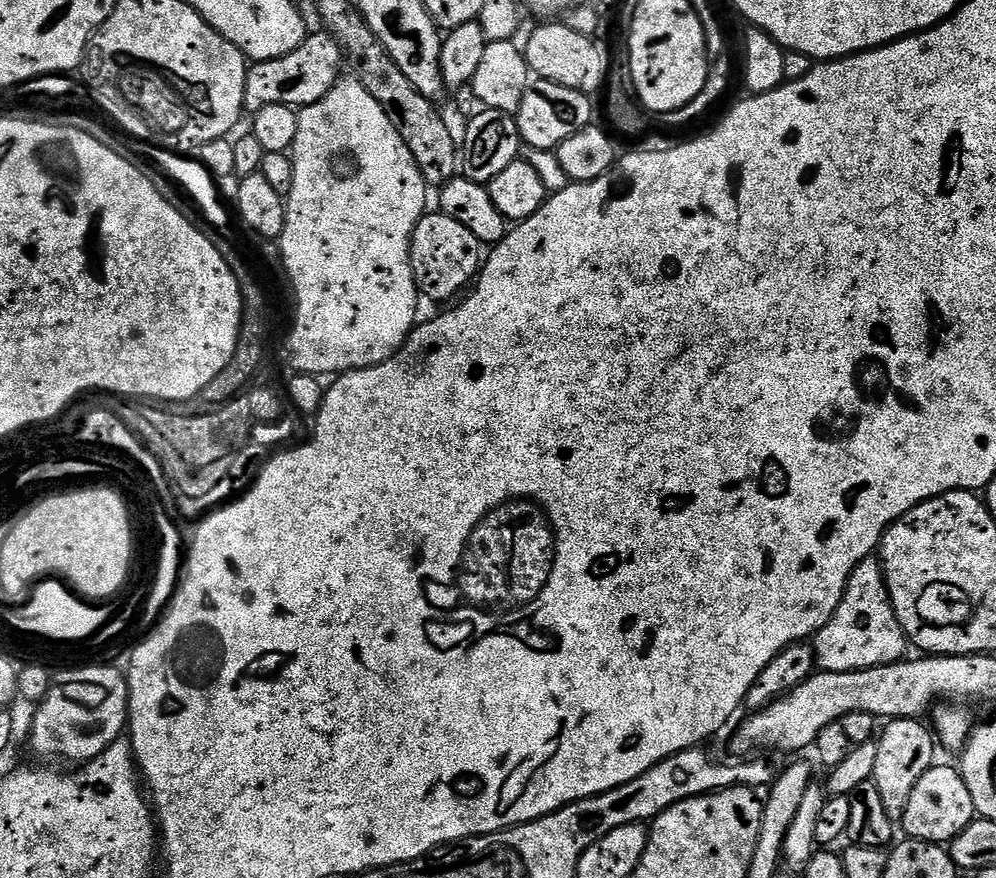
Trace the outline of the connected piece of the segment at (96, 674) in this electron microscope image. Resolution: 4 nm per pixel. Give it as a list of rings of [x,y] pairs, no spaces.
[[[80,668],[55,677],[50,694],[35,709],[32,748],[40,756],[87,762],[121,739],[128,723],[128,682],[116,668]]]

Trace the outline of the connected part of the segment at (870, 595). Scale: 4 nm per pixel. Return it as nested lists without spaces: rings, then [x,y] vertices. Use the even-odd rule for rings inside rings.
[[[866,559],[850,574],[842,602],[838,610],[834,610],[830,622],[826,622],[823,630],[814,637],[816,667],[821,672],[877,668],[905,659],[907,648],[910,648],[910,641],[892,609],[883,567],[879,559]]]

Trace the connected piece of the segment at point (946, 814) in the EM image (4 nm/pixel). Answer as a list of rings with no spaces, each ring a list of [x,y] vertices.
[[[933,766],[922,774],[922,778],[918,778],[918,786],[914,786],[914,791],[910,793],[910,802],[906,802],[902,821],[902,827],[911,839],[947,845],[962,830],[966,830],[968,823],[977,815],[963,775],[955,767],[952,768]]]

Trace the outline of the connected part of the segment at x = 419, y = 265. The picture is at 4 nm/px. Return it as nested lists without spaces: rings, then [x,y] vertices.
[[[432,211],[416,223],[412,235],[410,262],[416,279],[416,290],[421,297],[455,301],[477,279],[482,267],[482,245],[478,238],[474,238],[474,234],[470,234],[470,230],[466,230],[466,226],[462,226],[462,222],[446,218],[442,211]]]

